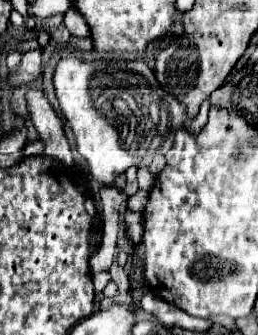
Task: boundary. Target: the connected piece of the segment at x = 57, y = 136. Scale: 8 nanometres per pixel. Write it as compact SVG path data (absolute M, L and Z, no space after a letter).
M31 90L27 94L27 100L29 100L31 122L35 130L39 132L41 142L45 145L44 154L62 163L68 162L70 168L74 166L72 151L69 148L67 136L63 132L63 124L59 116L55 114L55 110L51 108L51 104L47 102L45 94L41 90Z

